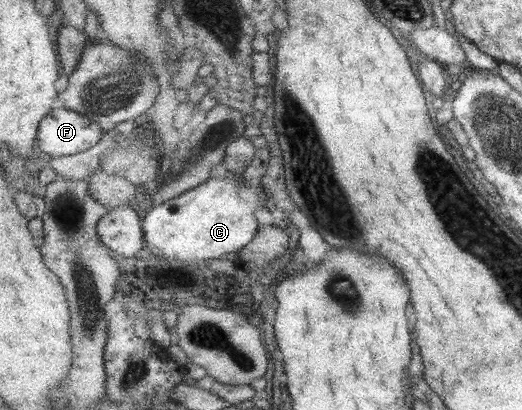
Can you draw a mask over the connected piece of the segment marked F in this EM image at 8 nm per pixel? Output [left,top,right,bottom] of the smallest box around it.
[38,108,105,159]

